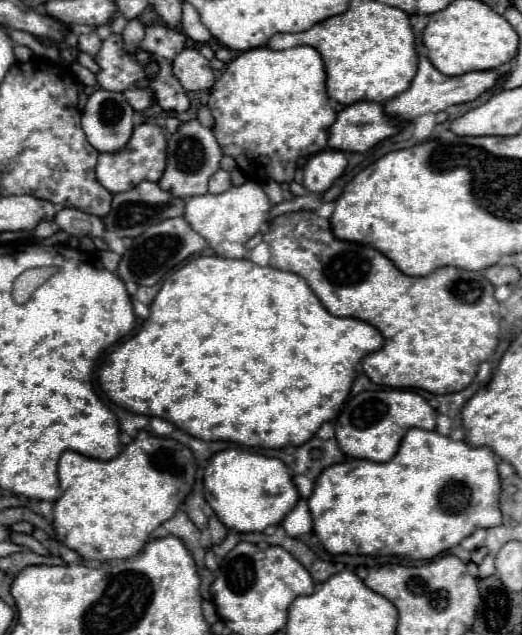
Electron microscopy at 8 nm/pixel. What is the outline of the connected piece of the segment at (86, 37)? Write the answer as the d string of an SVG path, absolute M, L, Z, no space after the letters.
M80 34L78 48L80 48L80 52L96 56L100 52L100 48L102 48L102 40L96 34Z

